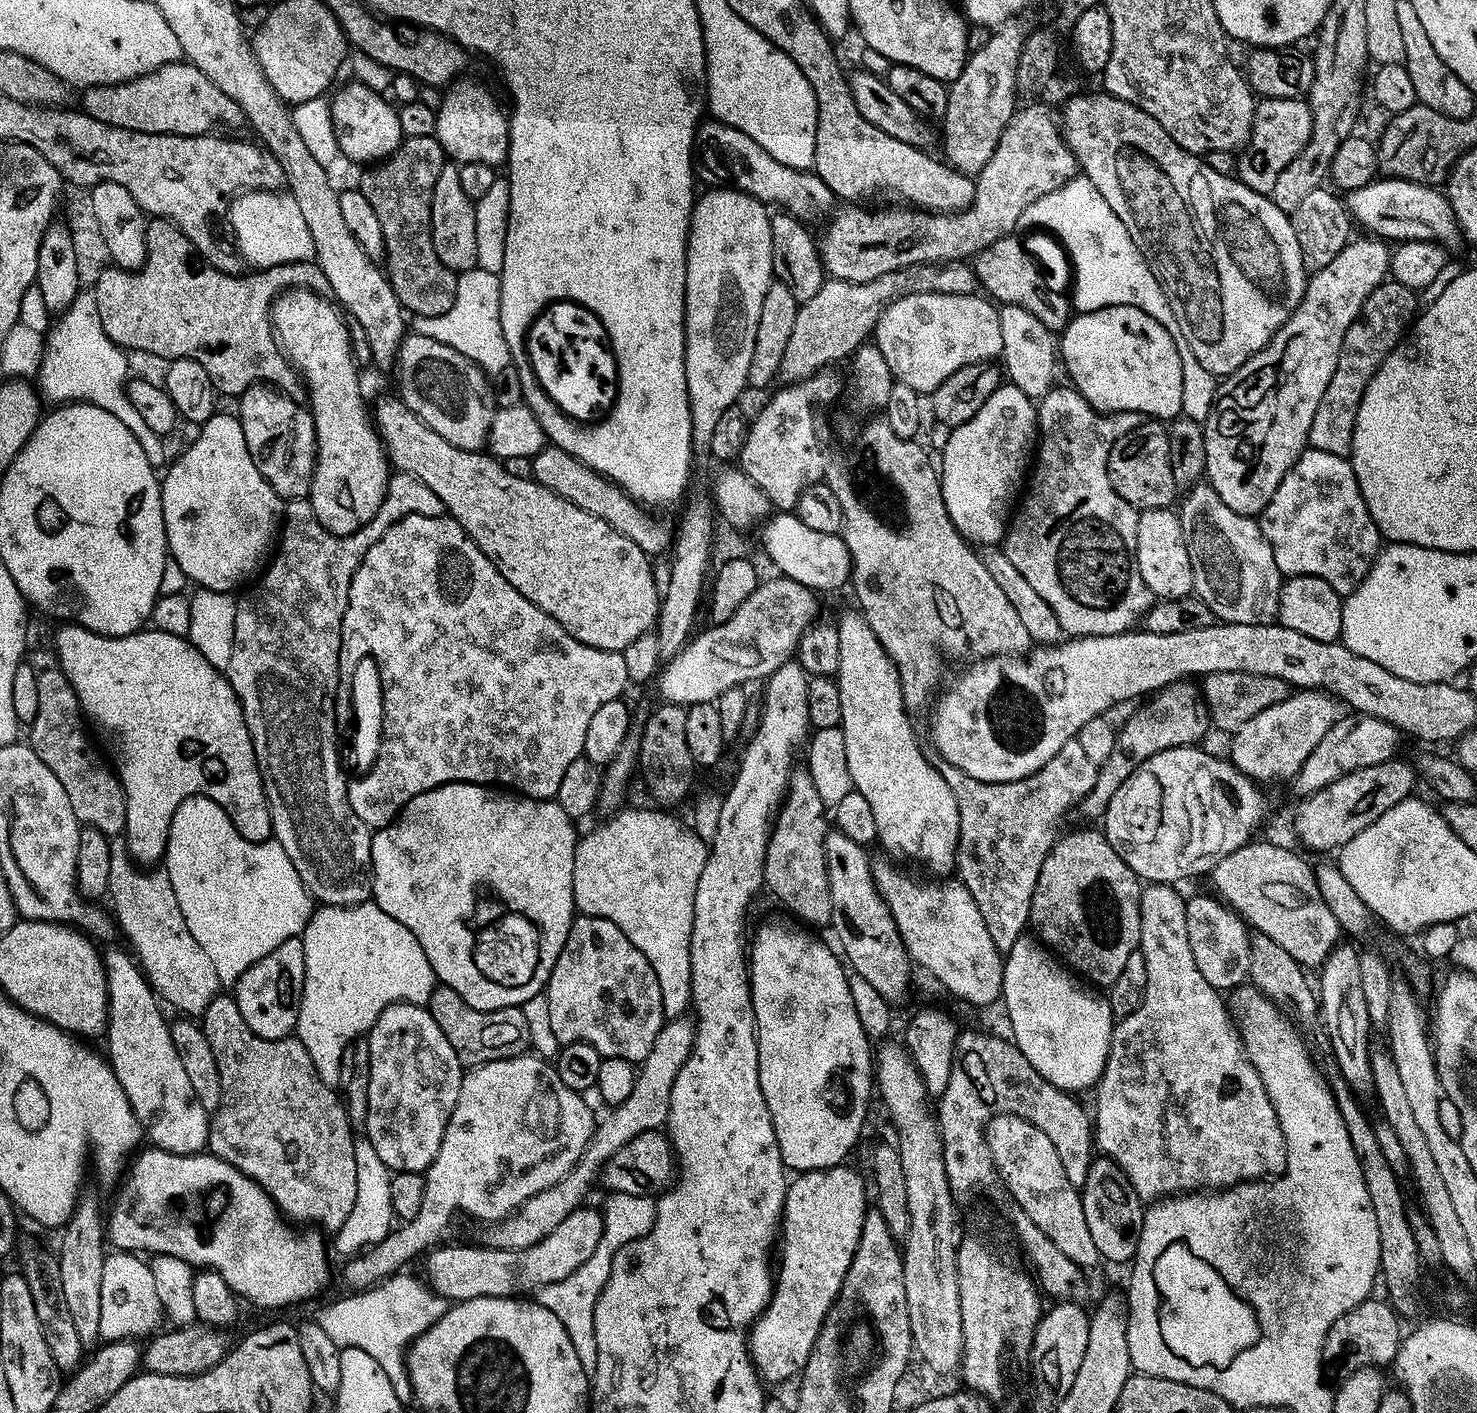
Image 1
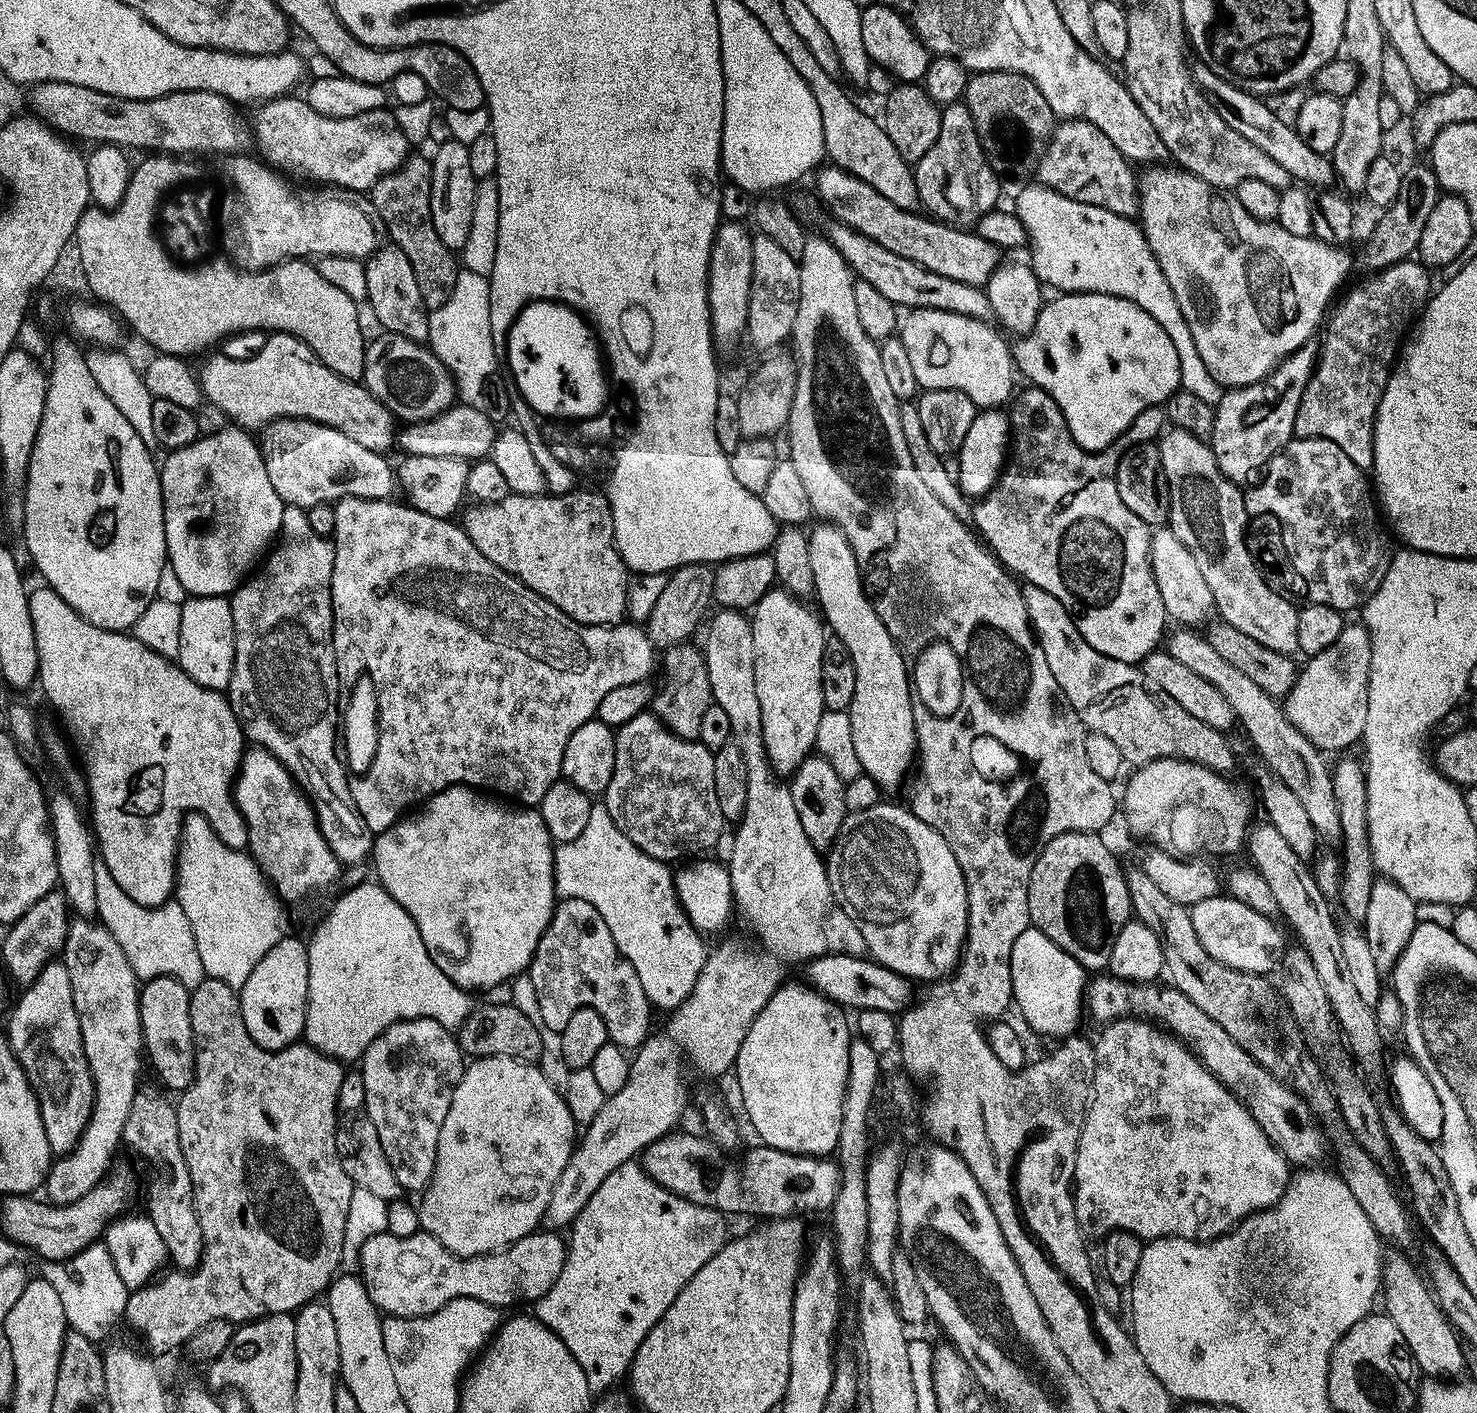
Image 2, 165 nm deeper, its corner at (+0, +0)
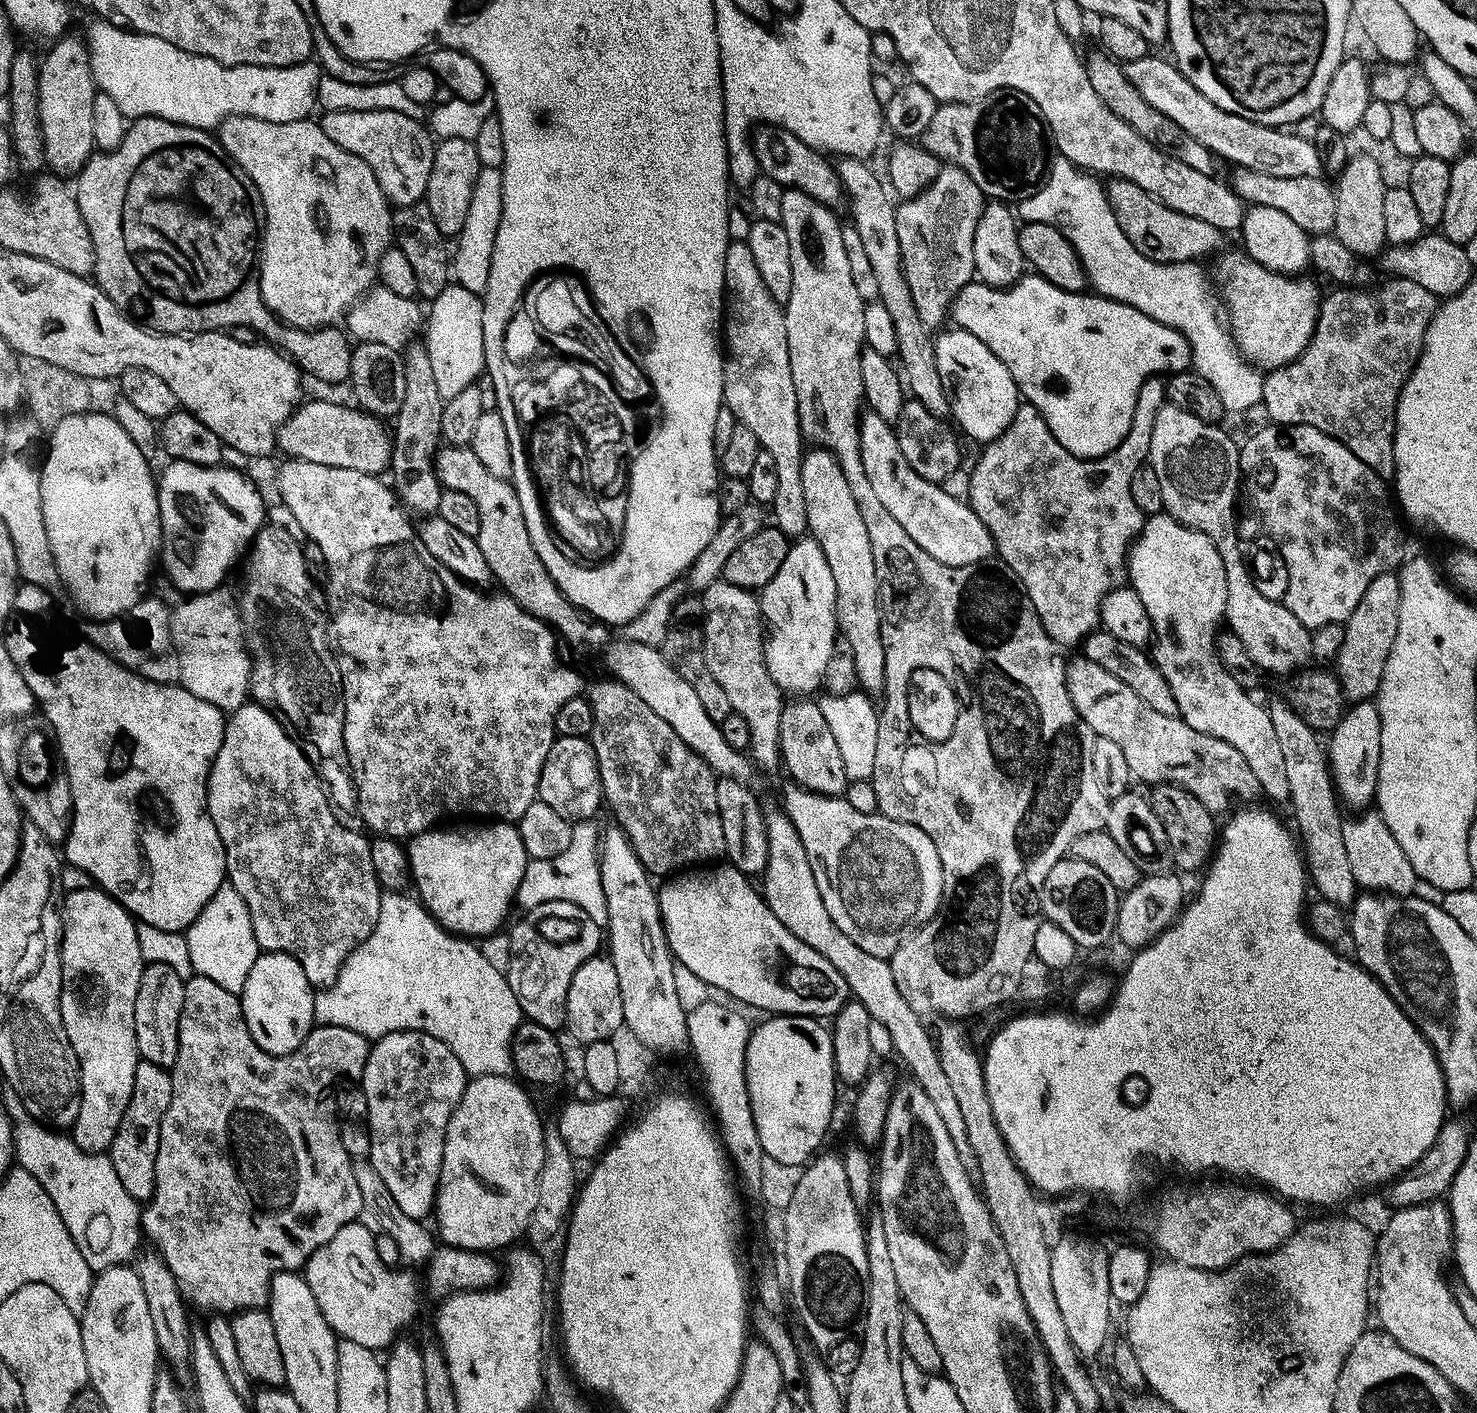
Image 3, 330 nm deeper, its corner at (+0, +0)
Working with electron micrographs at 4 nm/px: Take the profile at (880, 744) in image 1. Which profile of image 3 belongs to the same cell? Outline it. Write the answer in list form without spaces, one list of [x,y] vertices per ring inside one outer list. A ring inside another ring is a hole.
[[[819,446],[811,450],[813,452],[808,450],[803,453],[801,462],[807,531],[811,539],[822,546],[822,554],[826,554],[830,574],[834,574],[836,623],[843,639],[850,642],[858,685],[869,694],[880,694],[884,691],[886,658],[880,637],[881,601],[878,599],[878,581],[870,534],[866,534],[866,522],[862,522],[862,514],[858,510],[857,493],[850,490],[846,474],[842,474],[842,466],[838,466],[836,457],[828,449]]]

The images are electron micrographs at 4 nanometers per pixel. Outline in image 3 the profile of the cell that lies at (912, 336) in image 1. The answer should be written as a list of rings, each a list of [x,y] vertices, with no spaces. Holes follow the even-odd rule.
[[[952,326],[949,329],[949,332],[941,331],[941,336],[935,337],[934,347],[938,374],[950,401],[951,419],[956,419],[955,427],[972,440],[987,442],[998,438],[1006,426],[1010,426],[1014,414],[1020,409],[1020,389],[1016,387],[1010,370],[1006,370],[990,346],[978,342],[978,338],[974,338],[974,334],[964,328]]]

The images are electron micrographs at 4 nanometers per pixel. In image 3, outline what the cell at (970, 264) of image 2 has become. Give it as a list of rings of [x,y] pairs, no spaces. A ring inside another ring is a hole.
[[[760,126],[755,132],[751,137],[753,140],[750,148],[756,153],[756,163],[763,175],[783,185],[784,188],[797,188],[810,194],[810,198],[822,202],[827,208],[836,210],[839,209],[840,203],[845,203],[844,185],[840,183],[840,177],[834,171],[833,161],[828,159],[825,153],[811,148],[809,144],[802,142],[784,128]]]

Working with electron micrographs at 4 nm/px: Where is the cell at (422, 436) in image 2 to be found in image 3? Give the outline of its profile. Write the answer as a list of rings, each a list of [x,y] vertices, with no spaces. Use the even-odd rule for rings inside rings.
[[[318,400],[314,404],[314,419],[297,409],[288,423],[289,429],[302,430],[308,438],[314,431],[316,446],[312,459],[318,465],[334,466],[338,469],[356,469],[359,473],[383,475],[392,462],[392,434],[379,417],[357,407],[344,406],[338,402]]]

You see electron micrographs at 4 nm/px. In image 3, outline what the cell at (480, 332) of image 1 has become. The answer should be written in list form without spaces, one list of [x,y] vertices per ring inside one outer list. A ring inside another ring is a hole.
[[[449,282],[438,294],[435,300],[431,301],[429,310],[426,312],[426,328],[428,324],[428,340],[426,347],[430,354],[430,367],[434,369],[434,383],[438,385],[438,394],[450,401],[455,395],[461,394],[467,388],[473,387],[479,381],[484,366],[484,339],[482,338],[482,310],[484,309],[483,299],[477,293],[466,290],[462,285]]]

